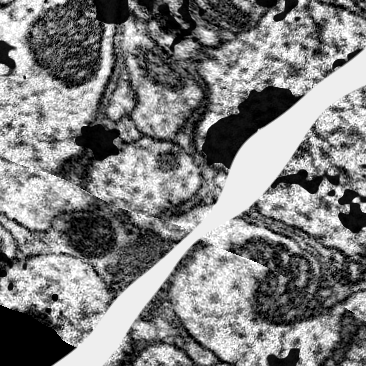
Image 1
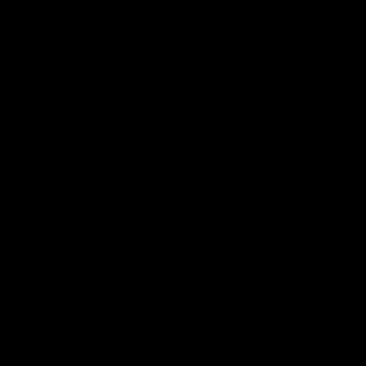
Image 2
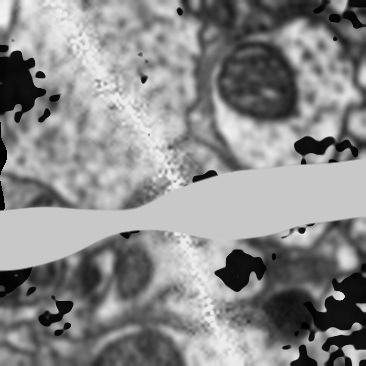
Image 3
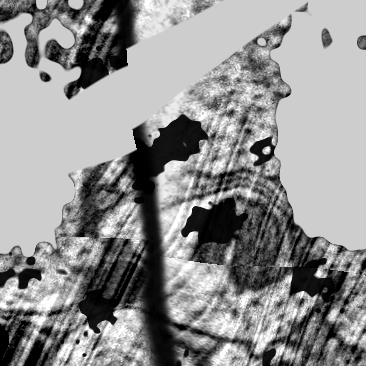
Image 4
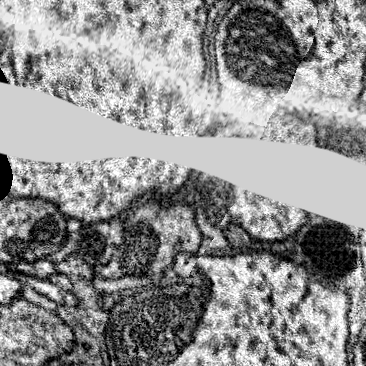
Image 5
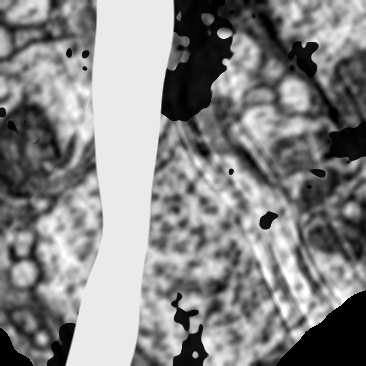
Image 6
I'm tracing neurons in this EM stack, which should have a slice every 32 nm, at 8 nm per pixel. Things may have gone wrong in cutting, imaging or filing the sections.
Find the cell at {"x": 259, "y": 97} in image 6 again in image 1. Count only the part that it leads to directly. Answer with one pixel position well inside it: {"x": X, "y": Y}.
{"x": 126, "y": 129}

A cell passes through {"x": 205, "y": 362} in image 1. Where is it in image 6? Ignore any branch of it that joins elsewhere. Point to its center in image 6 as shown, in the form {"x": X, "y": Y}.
{"x": 22, "y": 36}

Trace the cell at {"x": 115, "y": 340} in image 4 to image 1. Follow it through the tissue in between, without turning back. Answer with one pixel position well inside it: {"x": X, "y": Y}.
{"x": 60, "y": 305}

